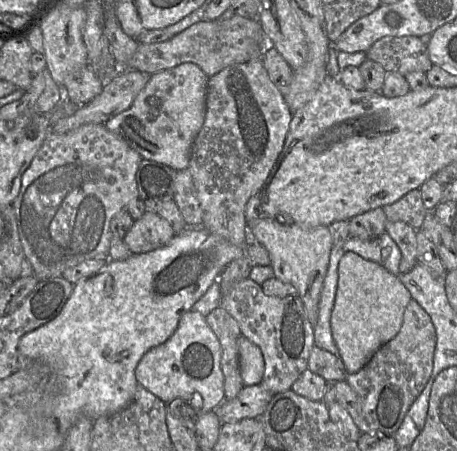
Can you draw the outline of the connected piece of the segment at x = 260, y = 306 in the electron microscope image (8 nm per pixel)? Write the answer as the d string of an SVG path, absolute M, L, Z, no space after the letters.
M246 278L238 282L228 294L222 296L221 307L237 322L241 335L257 345L264 358L265 370L260 384L272 395L292 389L299 376L308 369L308 359L315 346L314 328L307 318L301 298L290 295L284 298L266 295L261 285Z

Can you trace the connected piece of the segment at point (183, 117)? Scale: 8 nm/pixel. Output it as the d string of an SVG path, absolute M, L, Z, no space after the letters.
M183 63L150 75L132 105L104 123L143 159L167 165L176 171L189 168L193 142L206 115L209 76L196 64Z

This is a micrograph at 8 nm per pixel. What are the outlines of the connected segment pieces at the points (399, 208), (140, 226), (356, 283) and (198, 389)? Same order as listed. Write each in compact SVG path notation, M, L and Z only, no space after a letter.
M413 189L398 201L386 205L383 211L389 221L401 221L417 230L422 230L428 209L423 204L419 189Z
M145 211L122 241L133 254L143 254L167 245L175 234L165 219L155 212Z
M345 252L338 266L338 287L330 325L348 373L360 371L399 332L412 297L401 281L380 264Z
M193 310L181 316L177 329L167 341L151 348L142 356L135 368L135 377L140 386L158 397L167 406L172 401L178 402L187 411L181 415L190 416L194 421L199 415L217 409L225 401L219 340L208 326L205 316Z

